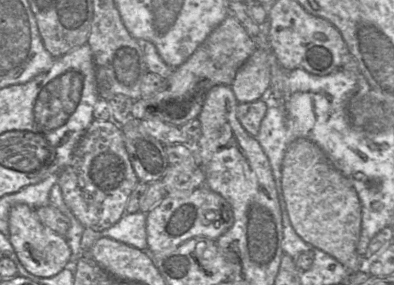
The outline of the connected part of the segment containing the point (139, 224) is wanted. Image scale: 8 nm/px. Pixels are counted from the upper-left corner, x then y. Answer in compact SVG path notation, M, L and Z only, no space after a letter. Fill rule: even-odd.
M143 212L125 213L116 224L100 231L100 238L112 238L135 248L147 250L146 217L147 213Z

